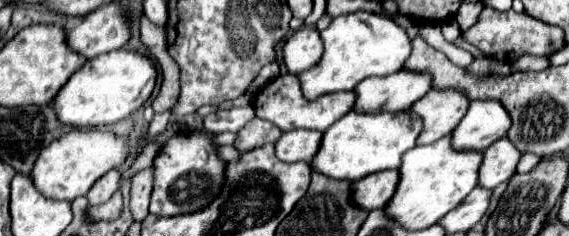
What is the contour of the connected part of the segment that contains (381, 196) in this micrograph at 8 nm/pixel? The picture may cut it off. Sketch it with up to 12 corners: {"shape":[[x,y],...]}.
{"shape":[[397,170],[369,174],[355,182],[353,202],[381,208],[395,194]]}

